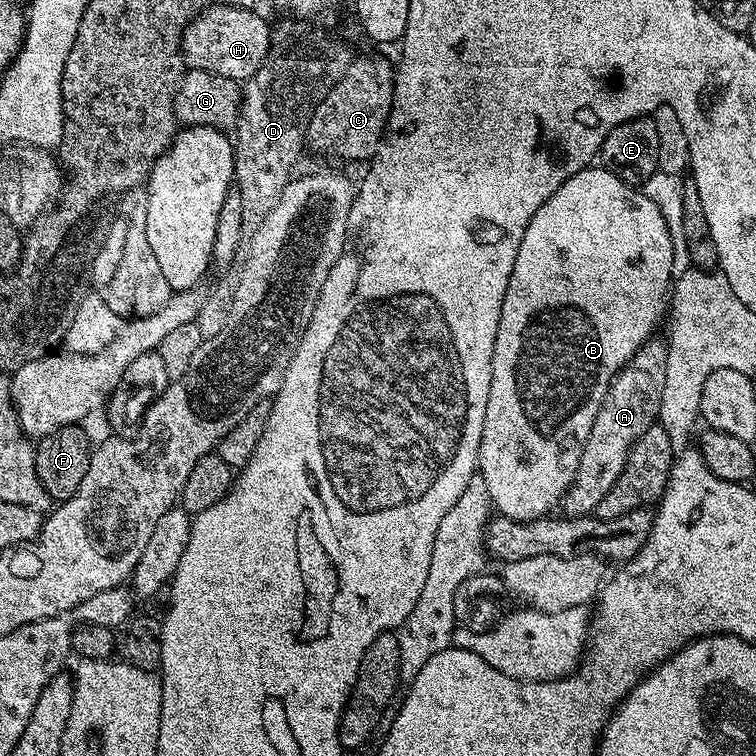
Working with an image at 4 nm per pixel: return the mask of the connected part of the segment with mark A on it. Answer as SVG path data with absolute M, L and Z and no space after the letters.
M648 339L608 383L608 389L594 418L594 426L590 426L588 431L586 446L582 446L578 470L562 501L565 517L591 516L595 513L598 502L602 502L602 498L610 494L610 486L618 482L634 442L638 442L638 438L642 438L642 434L646 434L646 430L657 423L666 379L668 346L663 339L656 339Z

